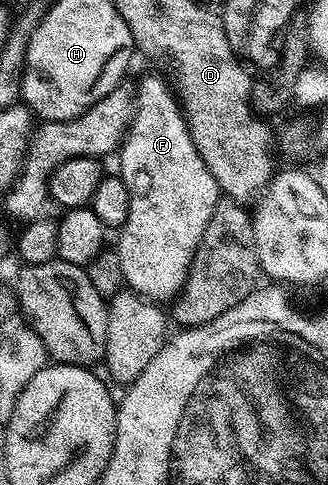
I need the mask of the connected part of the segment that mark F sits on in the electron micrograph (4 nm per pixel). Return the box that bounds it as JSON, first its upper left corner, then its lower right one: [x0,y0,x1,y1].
[116,74,220,301]

